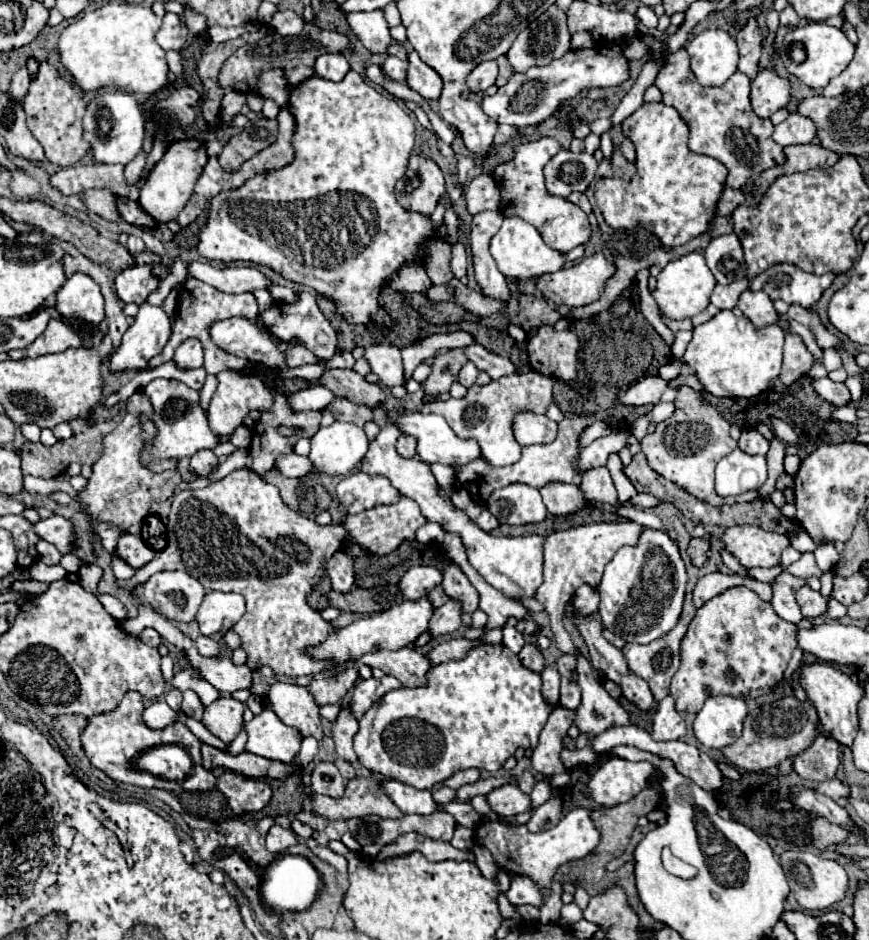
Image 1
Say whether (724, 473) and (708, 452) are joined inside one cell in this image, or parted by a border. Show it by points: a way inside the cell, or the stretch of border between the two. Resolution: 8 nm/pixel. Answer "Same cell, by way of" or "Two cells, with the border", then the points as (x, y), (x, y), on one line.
Two cells, with the border (737, 447), (734, 448), (730, 455), (723, 457), (716, 464), (714, 472), (715, 491), (720, 496), (728, 497), (758, 490)

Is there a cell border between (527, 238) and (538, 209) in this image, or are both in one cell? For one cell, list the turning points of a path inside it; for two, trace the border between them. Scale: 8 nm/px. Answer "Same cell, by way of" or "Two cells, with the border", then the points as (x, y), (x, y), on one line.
Two cells, with the border (502, 218), (516, 217), (523, 219), (524, 222), (529, 223), (529, 225), (535, 227), (536, 231), (539, 231), (543, 241), (552, 250), (564, 253)

